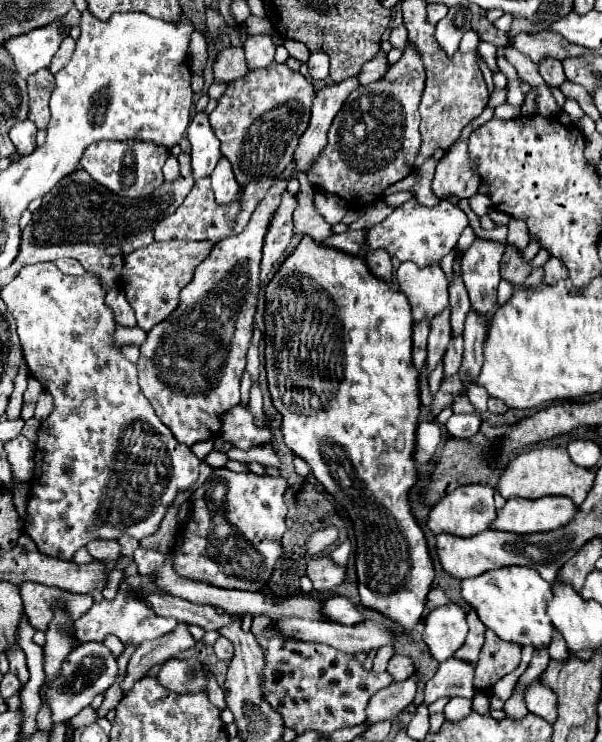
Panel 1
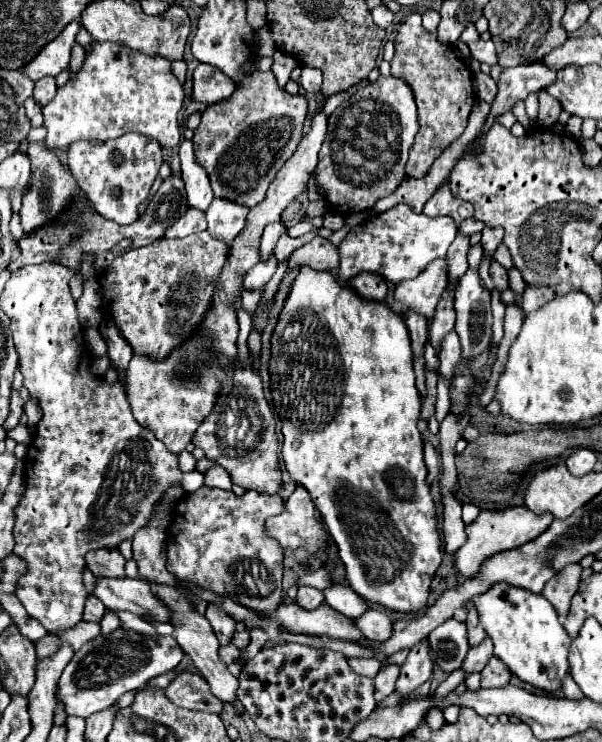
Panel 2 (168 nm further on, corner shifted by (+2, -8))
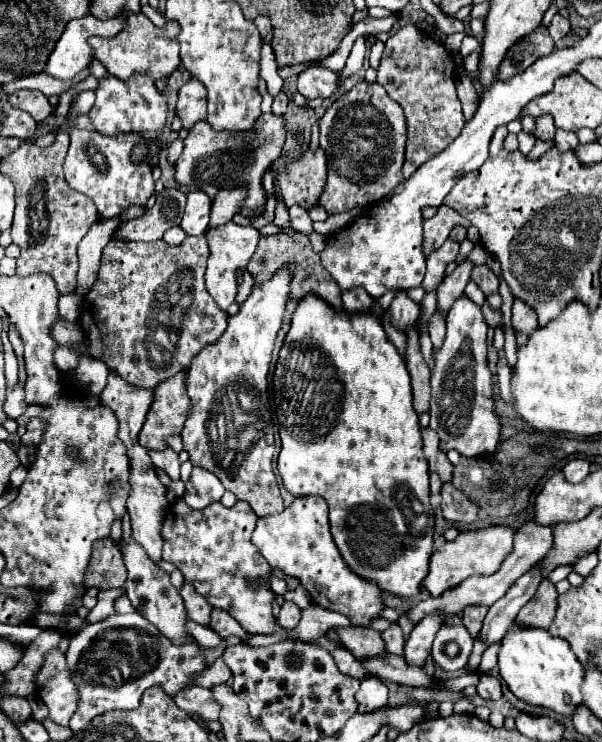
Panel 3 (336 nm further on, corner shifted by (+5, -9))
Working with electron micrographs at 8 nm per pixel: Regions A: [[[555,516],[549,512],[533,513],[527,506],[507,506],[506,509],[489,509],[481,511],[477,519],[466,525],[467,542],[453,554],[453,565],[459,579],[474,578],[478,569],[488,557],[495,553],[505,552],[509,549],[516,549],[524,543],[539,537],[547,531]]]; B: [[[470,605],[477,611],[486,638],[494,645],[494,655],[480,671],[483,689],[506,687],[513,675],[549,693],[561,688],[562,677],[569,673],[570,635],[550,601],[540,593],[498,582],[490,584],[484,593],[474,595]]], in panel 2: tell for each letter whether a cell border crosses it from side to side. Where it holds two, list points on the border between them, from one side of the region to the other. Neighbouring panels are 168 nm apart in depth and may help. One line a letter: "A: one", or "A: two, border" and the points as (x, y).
A: one
B: two, border (494, 653), (503, 664), (512, 675)

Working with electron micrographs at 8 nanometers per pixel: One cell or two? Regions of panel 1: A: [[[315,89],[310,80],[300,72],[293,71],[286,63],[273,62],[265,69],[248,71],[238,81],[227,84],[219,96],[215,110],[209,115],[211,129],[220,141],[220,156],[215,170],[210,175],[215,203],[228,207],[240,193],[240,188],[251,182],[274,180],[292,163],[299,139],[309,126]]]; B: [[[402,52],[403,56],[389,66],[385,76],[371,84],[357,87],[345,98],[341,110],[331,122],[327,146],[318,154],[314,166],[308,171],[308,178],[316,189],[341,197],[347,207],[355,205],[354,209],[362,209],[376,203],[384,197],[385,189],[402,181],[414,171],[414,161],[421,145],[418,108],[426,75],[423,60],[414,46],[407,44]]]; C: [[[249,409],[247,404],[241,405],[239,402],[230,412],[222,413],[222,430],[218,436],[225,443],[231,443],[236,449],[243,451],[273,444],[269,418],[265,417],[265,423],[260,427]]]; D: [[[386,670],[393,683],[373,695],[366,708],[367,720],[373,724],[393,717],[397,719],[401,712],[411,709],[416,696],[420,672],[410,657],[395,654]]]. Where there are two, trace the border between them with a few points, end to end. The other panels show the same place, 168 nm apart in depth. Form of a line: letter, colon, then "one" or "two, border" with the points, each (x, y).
A: two, border (221, 156), (230, 163), (234, 179), (240, 187)
B: one
C: one
D: two, border (416, 670), (405, 680), (393, 682)

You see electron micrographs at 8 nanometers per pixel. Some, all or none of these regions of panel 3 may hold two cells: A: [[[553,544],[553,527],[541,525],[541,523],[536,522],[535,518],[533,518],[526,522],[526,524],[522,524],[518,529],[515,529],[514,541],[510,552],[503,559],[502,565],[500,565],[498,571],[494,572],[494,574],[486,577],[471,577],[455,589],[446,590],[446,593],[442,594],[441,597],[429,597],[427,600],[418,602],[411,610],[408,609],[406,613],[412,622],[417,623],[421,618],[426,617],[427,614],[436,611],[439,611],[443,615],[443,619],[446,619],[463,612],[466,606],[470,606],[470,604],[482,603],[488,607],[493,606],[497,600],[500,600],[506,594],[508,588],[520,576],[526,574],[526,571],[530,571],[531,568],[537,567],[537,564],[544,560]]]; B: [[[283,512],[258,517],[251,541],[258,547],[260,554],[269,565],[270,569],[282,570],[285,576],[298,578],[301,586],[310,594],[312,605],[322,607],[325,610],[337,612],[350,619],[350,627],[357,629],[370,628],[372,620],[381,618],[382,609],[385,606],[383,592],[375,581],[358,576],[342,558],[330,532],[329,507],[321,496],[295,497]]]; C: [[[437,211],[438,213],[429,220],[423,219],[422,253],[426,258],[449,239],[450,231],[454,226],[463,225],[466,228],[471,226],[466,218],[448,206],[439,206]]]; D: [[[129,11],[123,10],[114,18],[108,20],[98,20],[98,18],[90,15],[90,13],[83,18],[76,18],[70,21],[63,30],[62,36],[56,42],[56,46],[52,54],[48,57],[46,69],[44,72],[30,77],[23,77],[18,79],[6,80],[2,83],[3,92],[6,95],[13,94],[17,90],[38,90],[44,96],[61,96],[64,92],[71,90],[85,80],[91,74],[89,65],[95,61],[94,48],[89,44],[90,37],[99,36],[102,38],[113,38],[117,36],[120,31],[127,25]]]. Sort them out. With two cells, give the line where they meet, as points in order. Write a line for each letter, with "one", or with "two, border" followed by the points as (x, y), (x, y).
A: one
B: one
C: one
D: two, border (88, 69), (81, 69), (68, 79), (59, 79), (44, 71)

